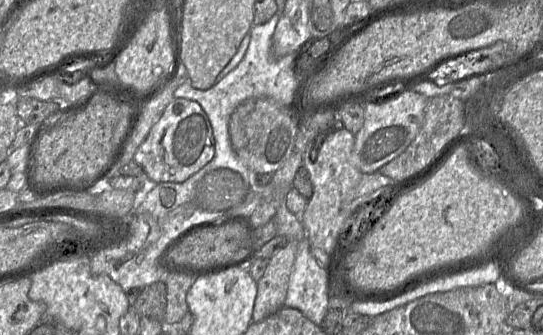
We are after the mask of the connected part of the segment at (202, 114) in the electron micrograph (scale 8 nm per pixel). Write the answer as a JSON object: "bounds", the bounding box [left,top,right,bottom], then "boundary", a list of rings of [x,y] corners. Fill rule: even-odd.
{"bounds":[134,98,215,183],"boundary":[[[174,98],[146,140],[139,146],[134,161],[153,182],[181,183],[208,164],[215,155],[215,140],[209,118],[201,105],[185,98]]]}

